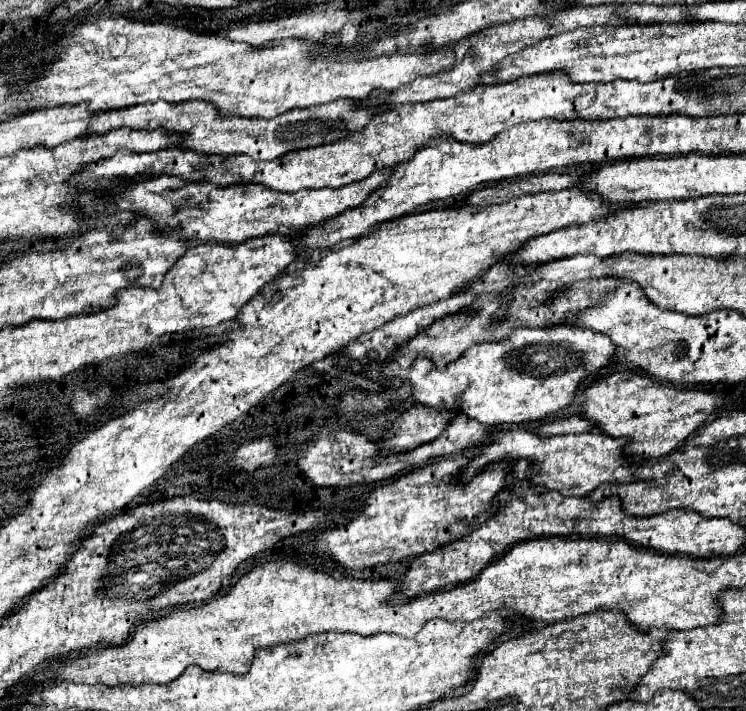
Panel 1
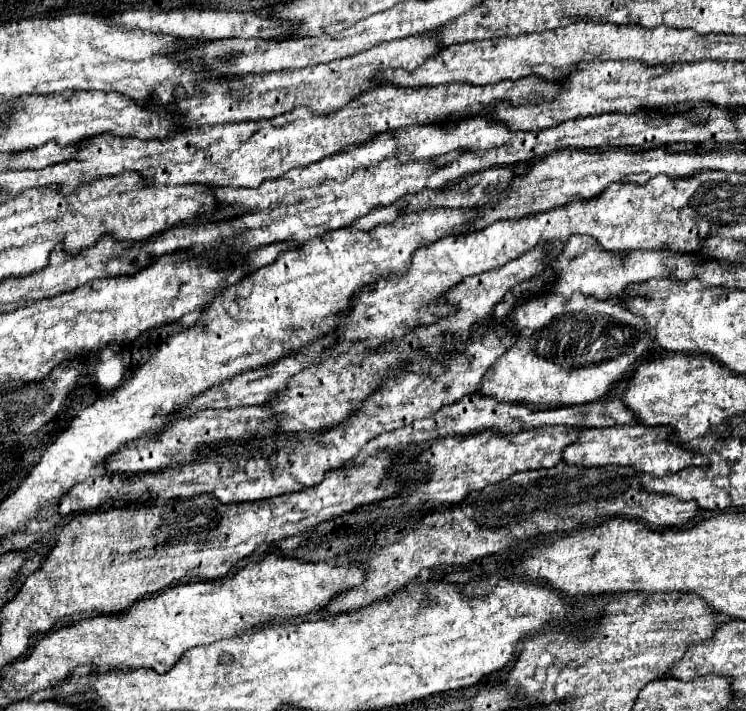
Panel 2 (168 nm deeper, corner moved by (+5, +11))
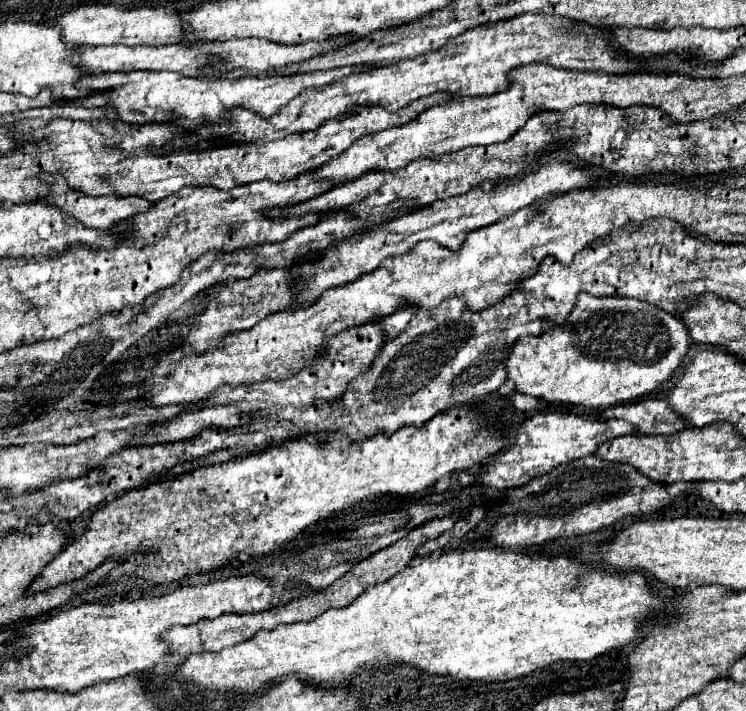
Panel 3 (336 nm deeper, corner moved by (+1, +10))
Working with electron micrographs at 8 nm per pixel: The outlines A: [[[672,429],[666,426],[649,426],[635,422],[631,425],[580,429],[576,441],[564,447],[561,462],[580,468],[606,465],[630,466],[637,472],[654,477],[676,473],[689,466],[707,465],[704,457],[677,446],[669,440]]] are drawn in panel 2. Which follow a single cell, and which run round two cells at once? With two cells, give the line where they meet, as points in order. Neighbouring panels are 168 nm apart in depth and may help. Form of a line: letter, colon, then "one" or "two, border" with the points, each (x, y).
A: one

